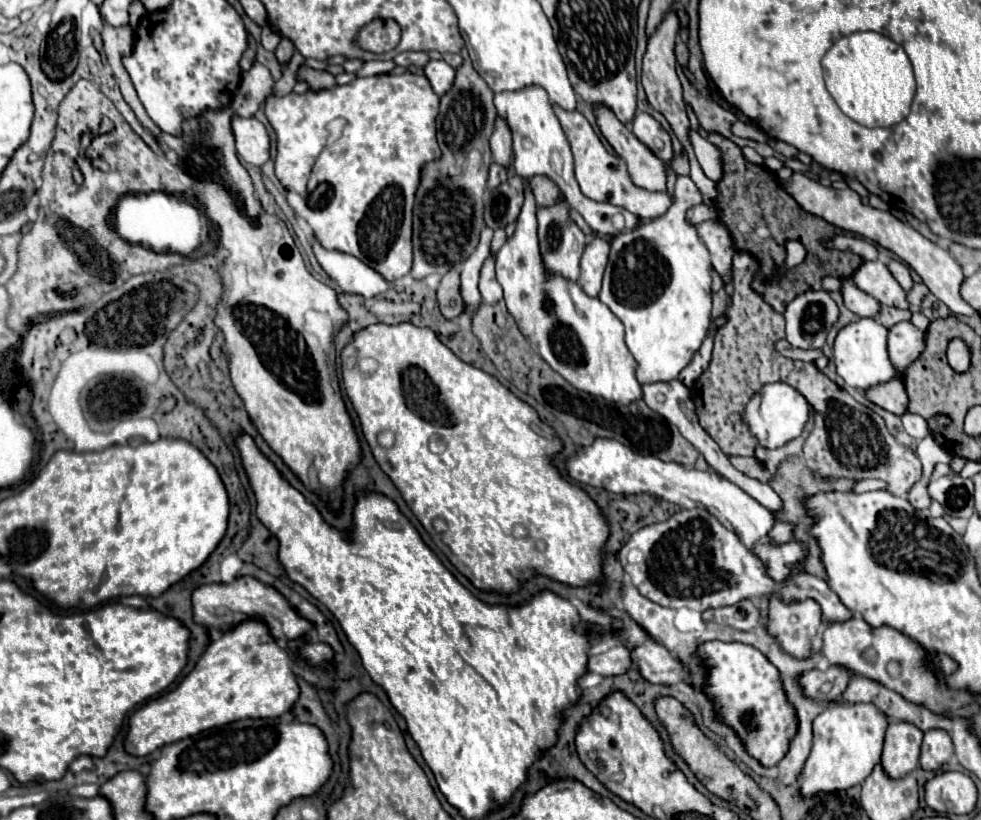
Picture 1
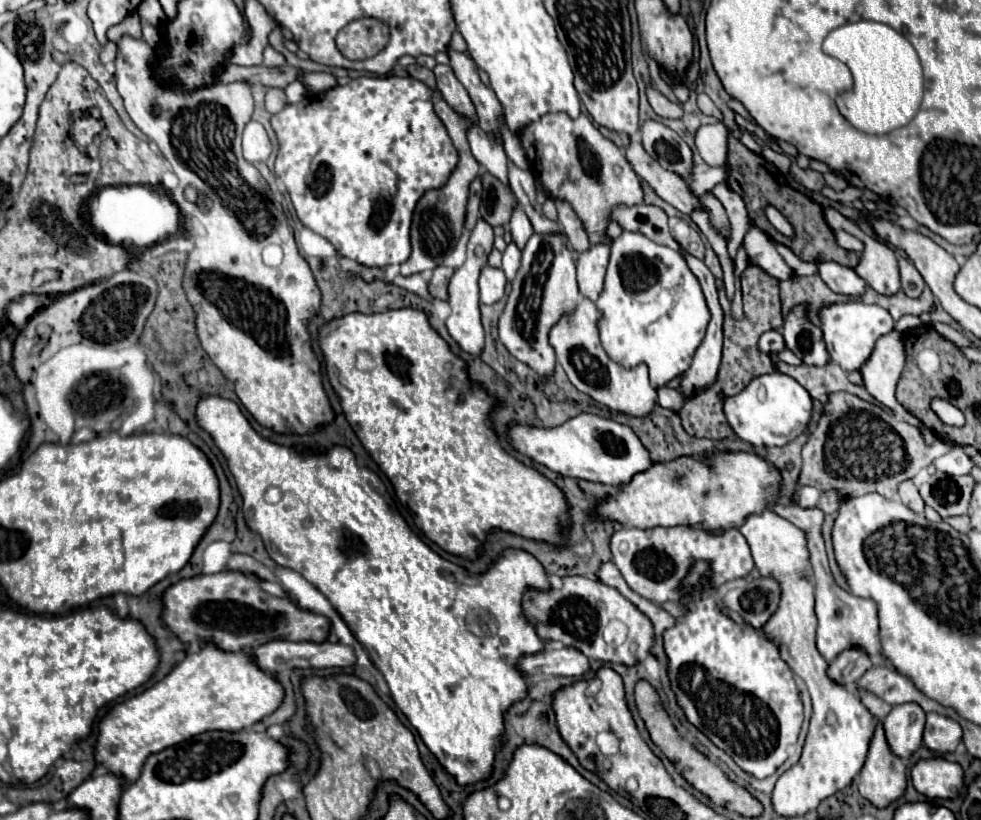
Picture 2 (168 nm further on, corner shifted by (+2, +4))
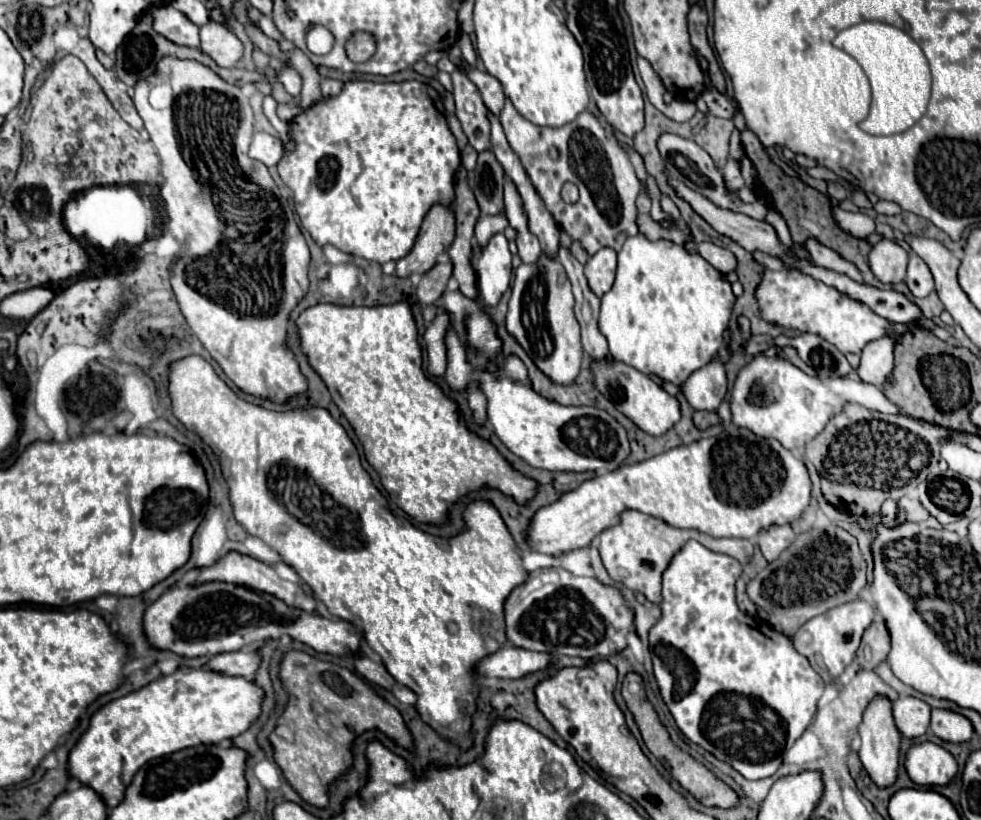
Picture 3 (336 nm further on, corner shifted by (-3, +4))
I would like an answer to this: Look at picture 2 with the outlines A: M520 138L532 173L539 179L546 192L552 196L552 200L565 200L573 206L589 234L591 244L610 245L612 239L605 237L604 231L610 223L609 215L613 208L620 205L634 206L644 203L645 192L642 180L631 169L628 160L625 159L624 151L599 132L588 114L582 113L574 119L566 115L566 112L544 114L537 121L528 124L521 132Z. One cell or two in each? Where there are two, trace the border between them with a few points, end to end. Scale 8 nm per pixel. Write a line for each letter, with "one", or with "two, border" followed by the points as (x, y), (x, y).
A: one

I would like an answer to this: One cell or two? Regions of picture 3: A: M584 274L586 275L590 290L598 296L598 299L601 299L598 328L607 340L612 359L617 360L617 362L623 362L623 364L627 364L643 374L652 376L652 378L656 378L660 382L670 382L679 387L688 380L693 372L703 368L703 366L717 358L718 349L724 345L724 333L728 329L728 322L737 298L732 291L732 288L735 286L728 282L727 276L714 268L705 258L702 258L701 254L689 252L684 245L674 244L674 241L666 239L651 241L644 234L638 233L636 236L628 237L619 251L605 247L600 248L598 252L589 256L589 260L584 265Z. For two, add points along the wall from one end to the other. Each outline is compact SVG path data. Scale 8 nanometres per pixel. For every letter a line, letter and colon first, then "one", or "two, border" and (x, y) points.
A: two, border (617, 251), (613, 284), (601, 299)

